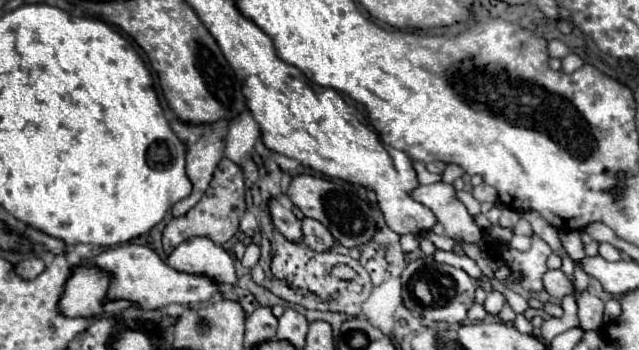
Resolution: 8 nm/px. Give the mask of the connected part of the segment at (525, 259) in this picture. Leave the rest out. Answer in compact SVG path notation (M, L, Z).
M533 236L531 240L533 240L533 244L527 252L519 252L515 248L497 252L495 248L491 248L489 256L501 256L501 260L505 260L505 264L511 268L511 272L521 274L515 280L515 284L519 284L527 292L541 292L543 290L541 276L547 272L545 262L551 254L551 248L539 236Z

